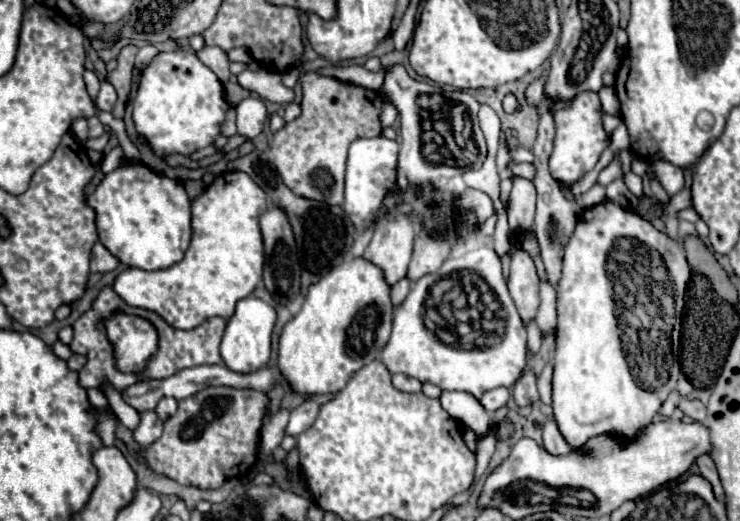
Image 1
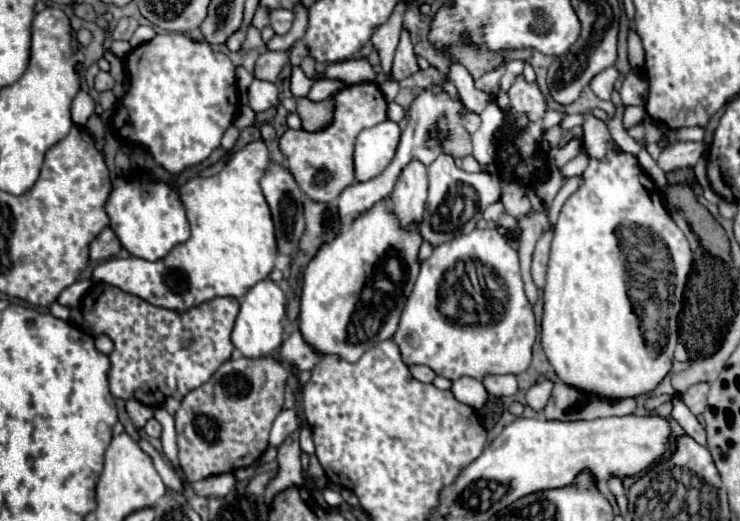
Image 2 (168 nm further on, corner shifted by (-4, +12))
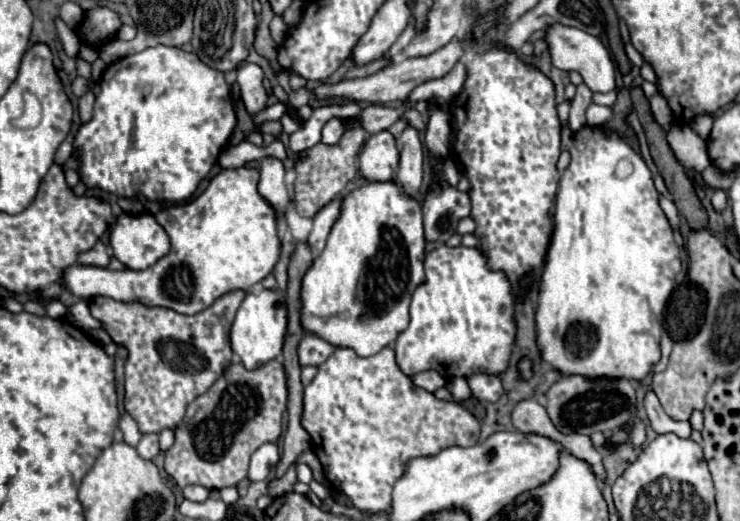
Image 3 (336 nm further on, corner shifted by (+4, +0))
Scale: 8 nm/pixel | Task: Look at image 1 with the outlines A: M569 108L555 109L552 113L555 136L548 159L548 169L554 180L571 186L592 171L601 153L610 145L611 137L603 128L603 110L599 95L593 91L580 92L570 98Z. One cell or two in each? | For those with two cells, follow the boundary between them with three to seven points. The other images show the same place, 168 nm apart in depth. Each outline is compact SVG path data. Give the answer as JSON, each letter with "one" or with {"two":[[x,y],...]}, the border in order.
{"A":"one"}

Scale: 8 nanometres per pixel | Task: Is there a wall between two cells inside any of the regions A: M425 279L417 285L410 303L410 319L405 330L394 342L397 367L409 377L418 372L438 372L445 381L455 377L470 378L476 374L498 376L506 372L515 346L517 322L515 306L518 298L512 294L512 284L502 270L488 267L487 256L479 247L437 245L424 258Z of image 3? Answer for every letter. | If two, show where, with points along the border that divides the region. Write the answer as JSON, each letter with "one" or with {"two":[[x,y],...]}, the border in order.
{"A":"one"}

